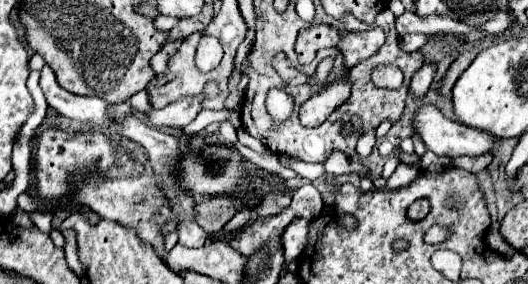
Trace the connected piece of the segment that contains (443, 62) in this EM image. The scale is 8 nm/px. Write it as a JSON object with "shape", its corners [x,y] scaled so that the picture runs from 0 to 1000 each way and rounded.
{"shape":[[[824,116],[813,123],[813,151],[805,151],[794,187],[805,208],[805,229],[824,222],[828,250],[816,292],[816,313],[831,313],[850,229],[873,194],[881,158],[881,130],[877,123],[858,123],[858,116]]]}

